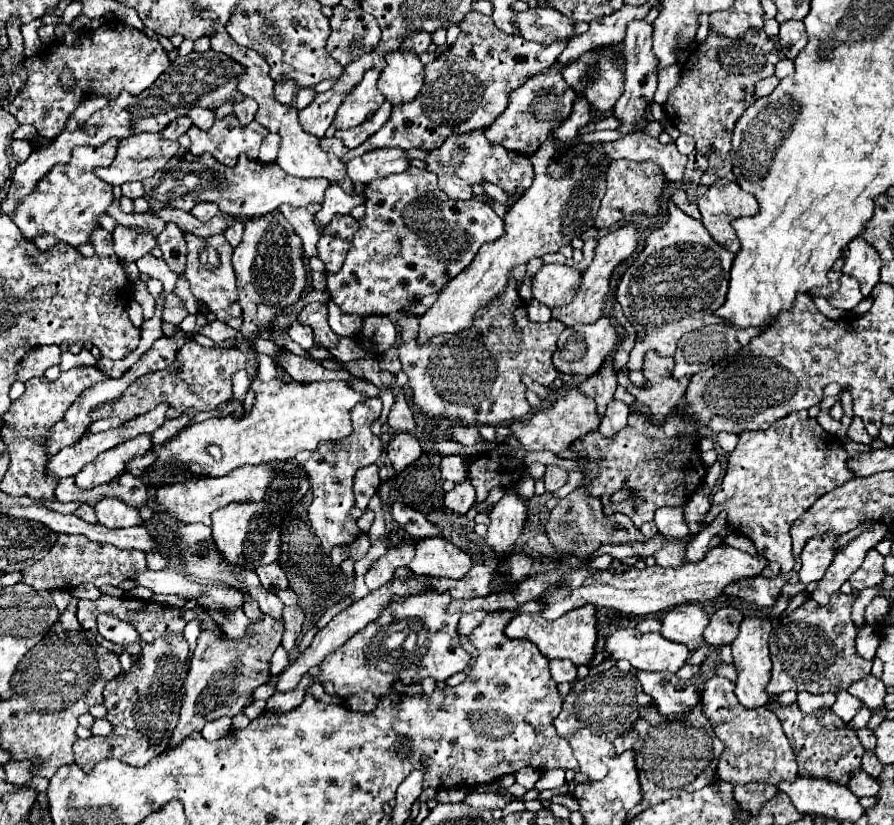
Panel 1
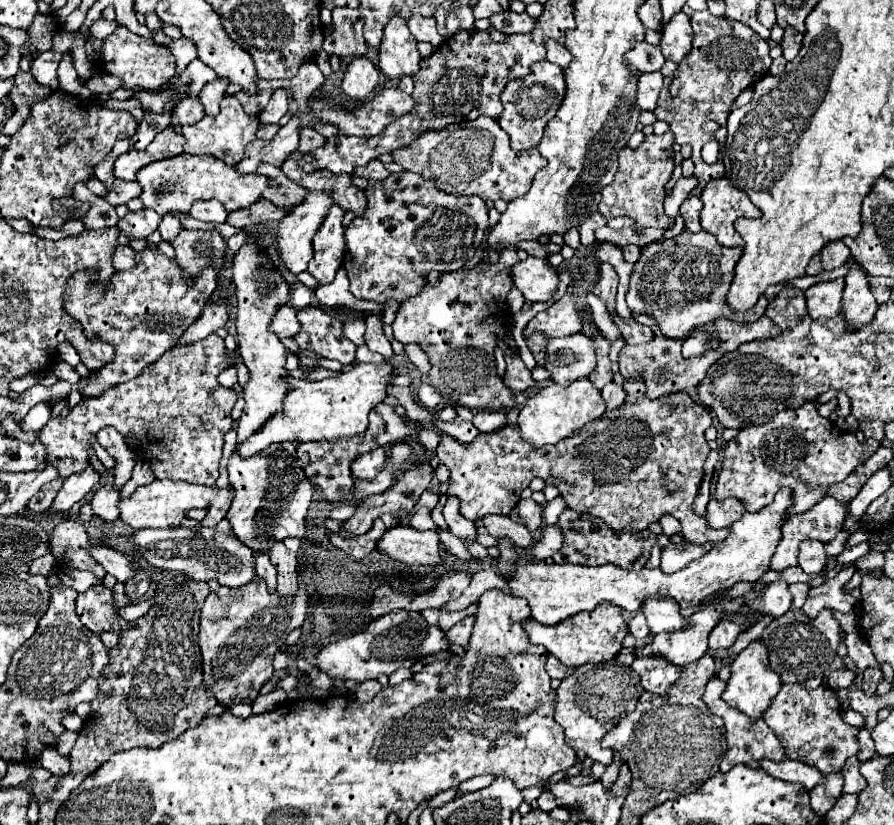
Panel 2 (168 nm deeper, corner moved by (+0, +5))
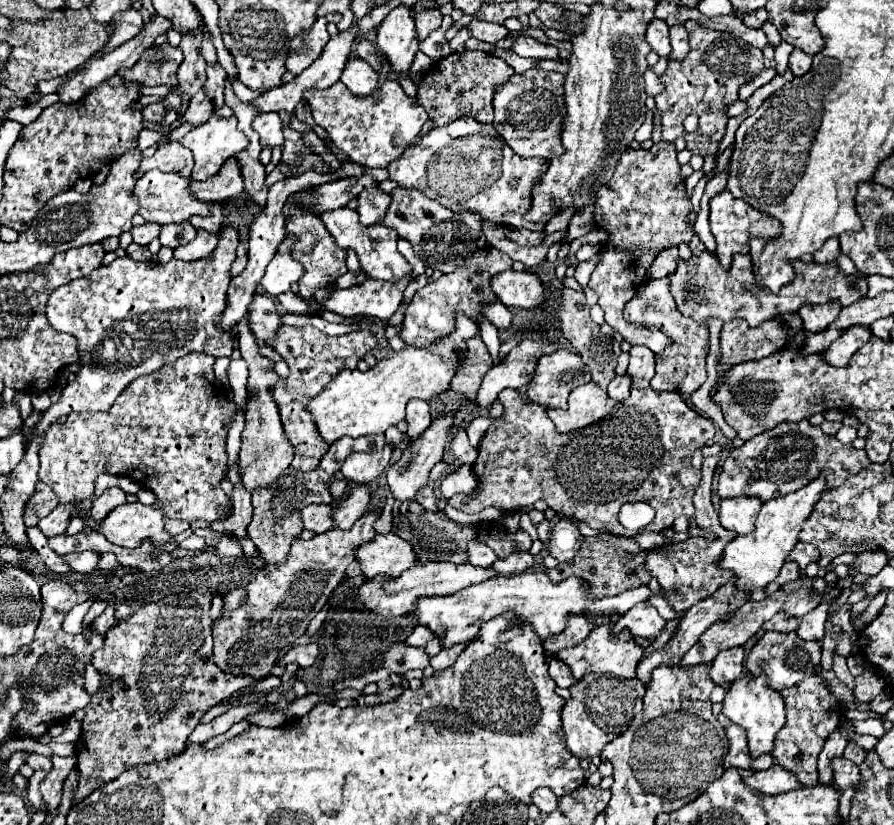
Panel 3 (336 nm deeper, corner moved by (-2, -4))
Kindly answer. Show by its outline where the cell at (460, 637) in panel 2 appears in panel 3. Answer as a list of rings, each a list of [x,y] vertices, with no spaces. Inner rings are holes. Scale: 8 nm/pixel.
[[[455,644],[455,646],[451,646],[451,648],[443,648],[437,656],[431,658],[431,666],[433,666],[435,670],[449,668],[449,666],[457,660],[457,656],[459,656],[463,650],[465,650],[463,644]]]

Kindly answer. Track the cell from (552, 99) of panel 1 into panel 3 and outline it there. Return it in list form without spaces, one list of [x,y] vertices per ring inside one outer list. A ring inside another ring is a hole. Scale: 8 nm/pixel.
[[[527,70],[523,74],[511,76],[509,82],[501,84],[493,98],[495,108],[495,130],[505,138],[505,142],[515,150],[515,154],[531,158],[553,158],[563,154],[559,130],[565,116],[563,102],[563,74],[547,70]]]

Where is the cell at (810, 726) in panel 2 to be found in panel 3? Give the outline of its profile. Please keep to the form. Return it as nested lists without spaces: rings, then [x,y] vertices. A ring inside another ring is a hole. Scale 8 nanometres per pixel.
[[[809,676],[809,680],[803,680],[799,686],[785,688],[781,696],[785,700],[787,722],[785,728],[781,728],[777,734],[773,756],[785,770],[797,774],[801,784],[817,786],[817,756],[825,740],[837,730],[837,724],[841,724],[843,708],[839,700],[825,688],[819,676]]]

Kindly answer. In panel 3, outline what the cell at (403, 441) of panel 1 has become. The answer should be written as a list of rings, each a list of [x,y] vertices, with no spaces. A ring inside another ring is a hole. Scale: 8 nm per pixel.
[[[349,482],[351,486],[351,494],[347,498],[343,498],[335,508],[333,508],[333,518],[335,518],[335,528],[347,530],[351,528],[371,506],[371,488],[365,484],[357,484],[357,482]]]

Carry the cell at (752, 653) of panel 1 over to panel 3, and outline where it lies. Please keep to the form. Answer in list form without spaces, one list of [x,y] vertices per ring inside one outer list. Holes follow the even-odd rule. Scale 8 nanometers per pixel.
[[[747,672],[743,678],[735,680],[723,700],[723,712],[729,720],[733,720],[737,726],[745,728],[747,738],[749,738],[749,750],[751,756],[757,758],[761,754],[771,754],[773,752],[773,740],[775,734],[783,728],[785,724],[785,704],[783,698],[779,696],[777,690],[769,688],[765,674],[763,676],[753,676],[751,672]]]

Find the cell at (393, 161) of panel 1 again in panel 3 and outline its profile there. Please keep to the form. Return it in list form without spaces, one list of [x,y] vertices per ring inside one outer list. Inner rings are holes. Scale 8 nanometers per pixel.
[[[379,186],[375,188],[369,188],[369,190],[363,190],[359,196],[357,196],[357,212],[359,212],[359,220],[361,224],[379,224],[379,220],[383,218],[387,206],[389,206],[389,194],[385,194]]]

